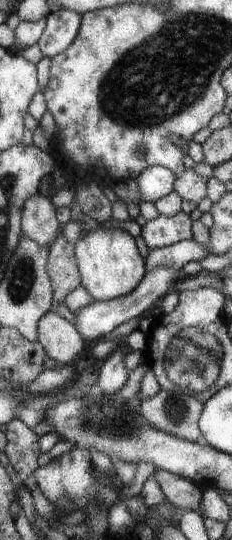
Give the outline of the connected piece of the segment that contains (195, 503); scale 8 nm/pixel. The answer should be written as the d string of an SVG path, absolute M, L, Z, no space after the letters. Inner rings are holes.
M154 470L152 479L158 483L165 498L175 508L194 511L200 515L201 486L193 484L184 476L172 475L168 471Z

